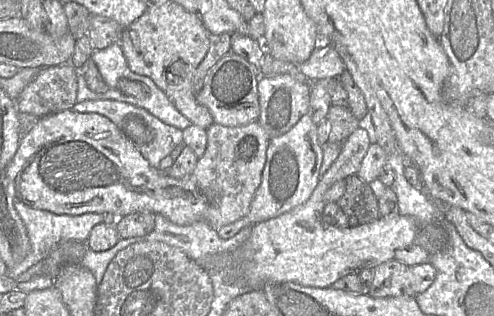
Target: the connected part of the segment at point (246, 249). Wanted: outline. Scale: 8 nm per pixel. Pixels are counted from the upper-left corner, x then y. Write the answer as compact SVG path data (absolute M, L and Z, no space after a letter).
M357 128L343 142L340 153L329 169L319 179L309 199L302 205L278 217L259 222L251 227L249 238L235 251L232 256L231 279L241 289L242 293L261 290L268 282L295 282L302 286L327 288L338 279L349 275L358 274L362 269L372 269L394 258L398 249L411 245L415 241L417 226L414 220L397 213L355 227L337 228L323 220L324 195L337 181L344 180L357 173L361 161L370 145L369 136L365 129Z

